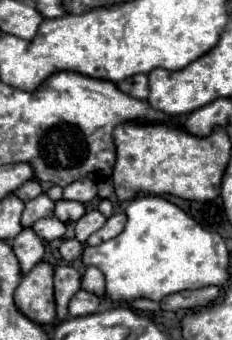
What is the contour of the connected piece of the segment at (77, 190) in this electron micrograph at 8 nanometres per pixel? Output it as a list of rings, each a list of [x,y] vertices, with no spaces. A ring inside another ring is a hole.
[[[82,178],[82,180],[76,180],[76,182],[72,182],[70,186],[64,188],[64,200],[76,200],[76,202],[86,204],[96,196],[96,192],[98,192],[96,182]]]

